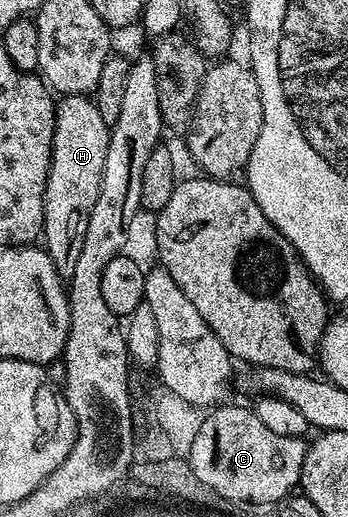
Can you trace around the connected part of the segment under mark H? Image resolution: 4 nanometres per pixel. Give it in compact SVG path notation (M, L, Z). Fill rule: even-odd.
M67 95L56 104L51 166L43 200L41 241L49 259L53 259L53 267L57 267L60 277L64 279L73 275L77 258L81 256L81 247L85 244L85 227L89 227L89 215L93 215L93 203L97 203L97 195L101 191L101 175L105 175L105 154L109 151L110 138L111 126L101 119L101 111L97 111L90 96Z

